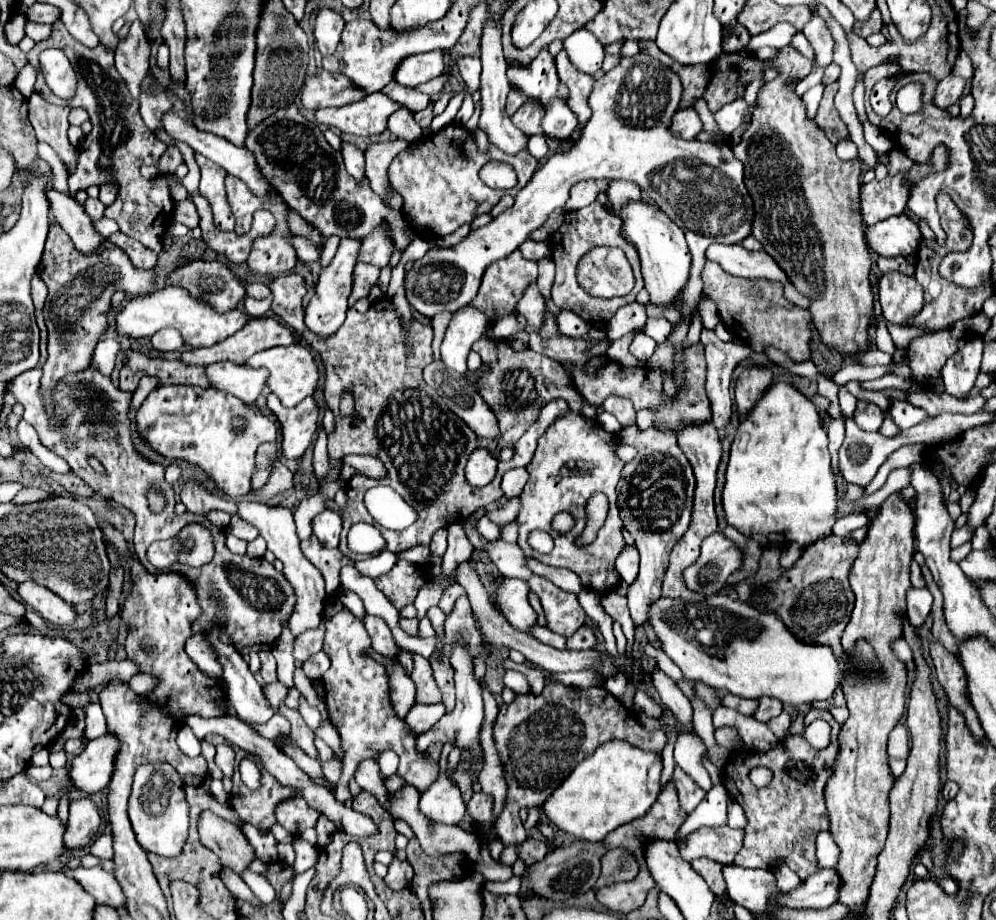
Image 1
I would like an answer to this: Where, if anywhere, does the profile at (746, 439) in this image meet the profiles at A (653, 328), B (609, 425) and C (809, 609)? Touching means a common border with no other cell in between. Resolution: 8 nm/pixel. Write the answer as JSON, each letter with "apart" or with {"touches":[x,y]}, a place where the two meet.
{"A":"apart","B":"apart","C":{"touches":[817,540]}}

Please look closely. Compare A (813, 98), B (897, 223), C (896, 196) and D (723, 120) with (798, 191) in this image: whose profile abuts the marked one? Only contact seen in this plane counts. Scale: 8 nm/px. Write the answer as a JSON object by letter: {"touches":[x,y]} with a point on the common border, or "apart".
{"A":{"touches":[805,110]},"B":{"touches":[865,239]},"C":{"touches":[858,208]},"D":{"touches":[727,103]}}

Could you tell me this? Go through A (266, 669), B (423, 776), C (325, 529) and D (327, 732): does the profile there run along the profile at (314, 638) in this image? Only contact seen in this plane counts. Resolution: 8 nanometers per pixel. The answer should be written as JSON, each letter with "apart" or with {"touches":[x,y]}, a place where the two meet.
{"A":"apart","B":{"touches":[324,634]},"C":"apart","D":"apart"}

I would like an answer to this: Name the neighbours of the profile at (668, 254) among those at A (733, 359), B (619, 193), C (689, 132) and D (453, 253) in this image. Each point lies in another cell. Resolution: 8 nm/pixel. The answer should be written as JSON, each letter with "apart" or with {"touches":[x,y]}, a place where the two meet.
{"A":"apart","B":{"touches":[627,203]},"C":"apart","D":{"touches":[673,221]}}

